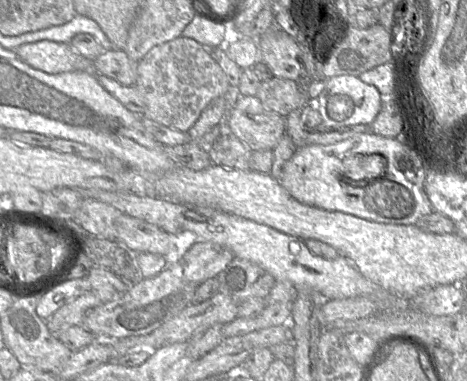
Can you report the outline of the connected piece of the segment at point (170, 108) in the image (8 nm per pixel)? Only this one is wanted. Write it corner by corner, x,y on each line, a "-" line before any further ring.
180,36
153,47
138,62
135,87
146,104
145,114
140,117
187,133
207,105
228,91
228,85
224,72
210,51
197,41

